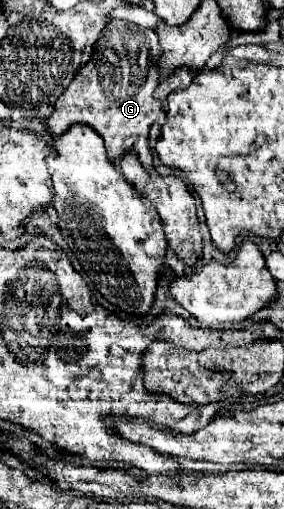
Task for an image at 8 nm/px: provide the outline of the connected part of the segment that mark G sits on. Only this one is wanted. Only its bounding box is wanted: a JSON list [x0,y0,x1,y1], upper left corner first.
[48,20,164,172]

